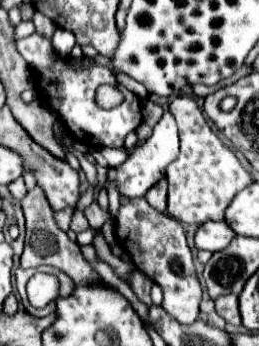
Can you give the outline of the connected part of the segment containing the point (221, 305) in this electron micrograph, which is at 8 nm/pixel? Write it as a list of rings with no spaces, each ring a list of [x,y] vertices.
[[[235,294],[219,296],[215,298],[215,310],[219,316],[225,318],[225,322],[233,326],[241,326],[241,316],[239,316],[239,298]]]

